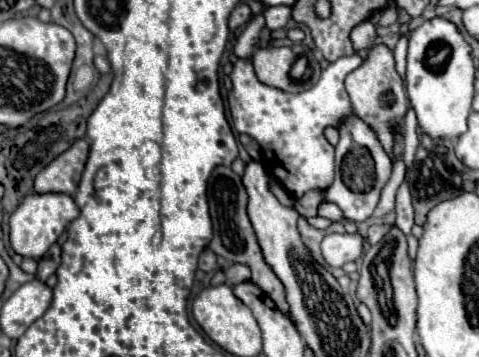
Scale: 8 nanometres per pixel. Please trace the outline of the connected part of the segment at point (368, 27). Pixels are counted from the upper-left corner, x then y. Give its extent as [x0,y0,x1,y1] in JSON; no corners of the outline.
[350,22,376,50]

